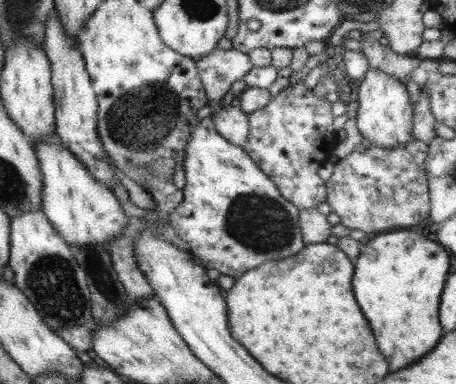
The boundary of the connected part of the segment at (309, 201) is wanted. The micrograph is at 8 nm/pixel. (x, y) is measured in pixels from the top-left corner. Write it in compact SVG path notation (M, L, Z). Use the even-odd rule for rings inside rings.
M304 81L289 86L279 92L271 101L261 109L248 114L250 134L242 148L248 156L269 176L278 187L279 193L296 206L296 209L306 210L317 208L319 204L326 203L327 186L318 175L320 167L329 161L332 151L339 144L337 132L332 127L332 103L325 97L314 95L312 89L306 88Z

